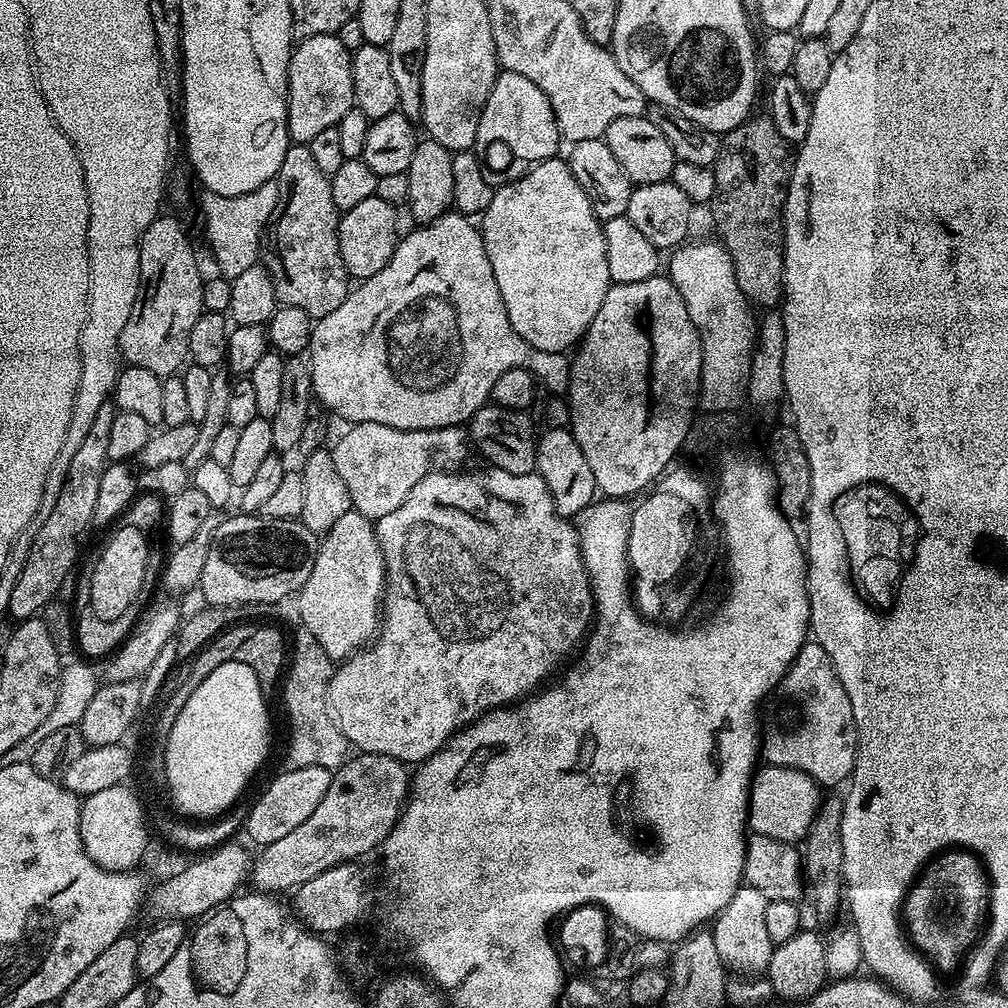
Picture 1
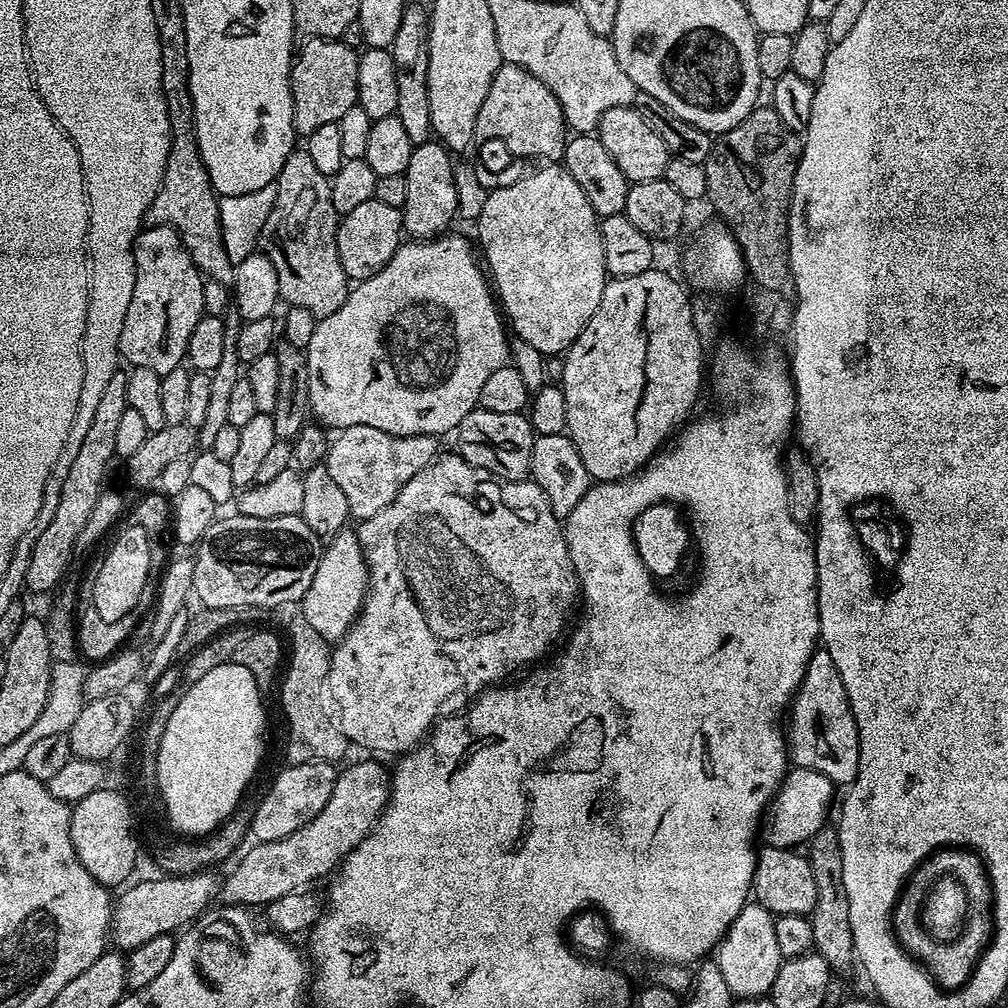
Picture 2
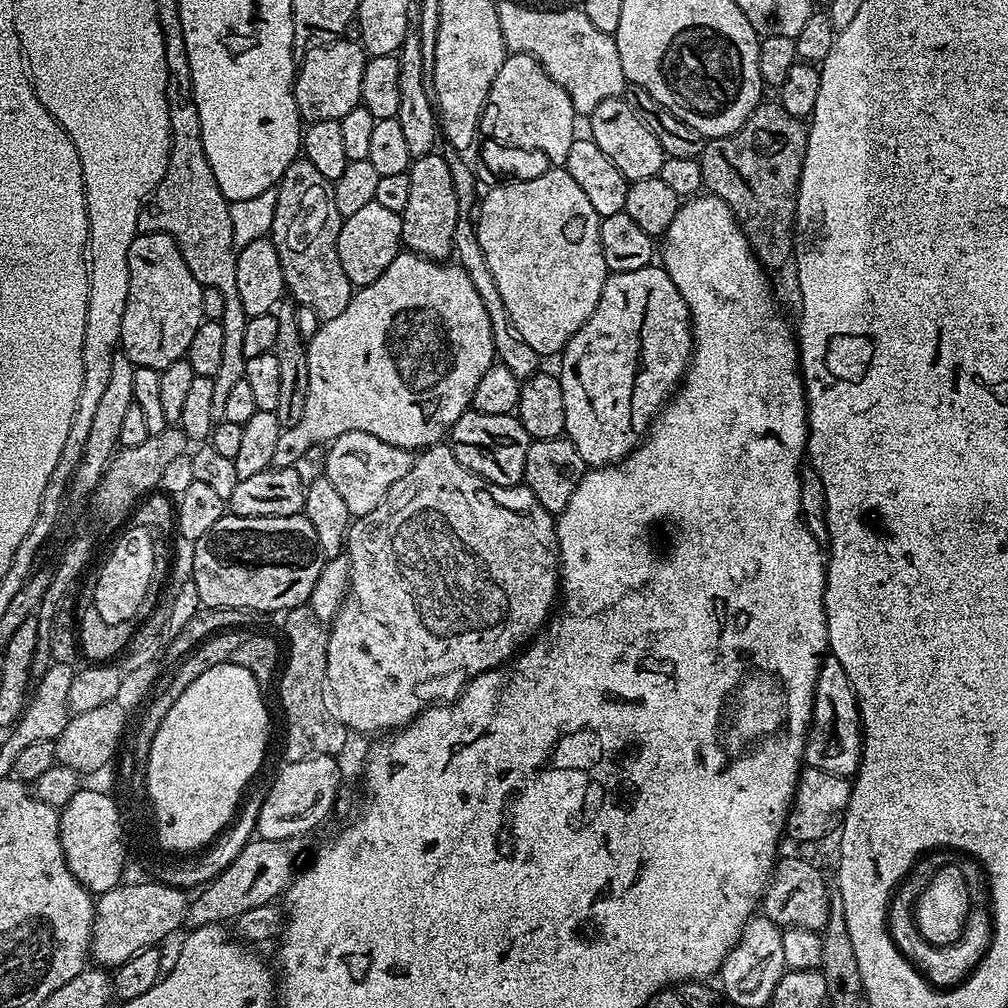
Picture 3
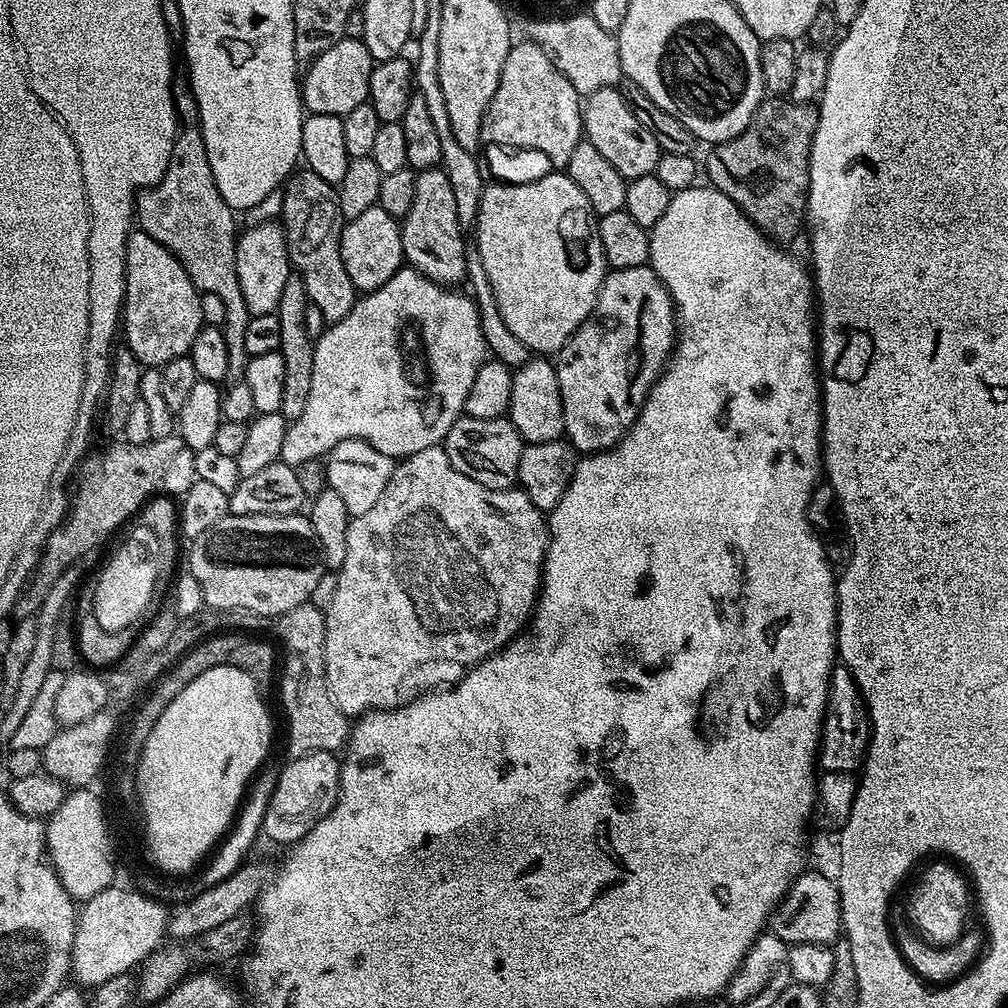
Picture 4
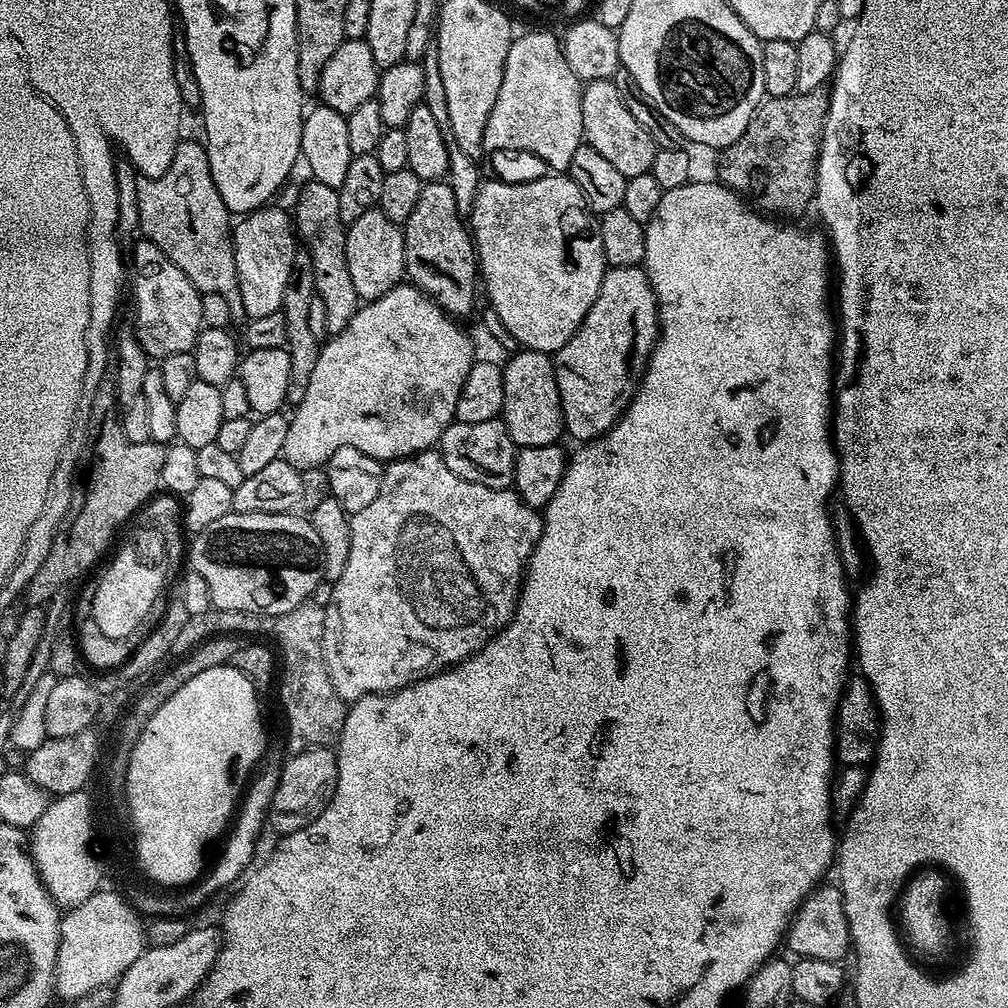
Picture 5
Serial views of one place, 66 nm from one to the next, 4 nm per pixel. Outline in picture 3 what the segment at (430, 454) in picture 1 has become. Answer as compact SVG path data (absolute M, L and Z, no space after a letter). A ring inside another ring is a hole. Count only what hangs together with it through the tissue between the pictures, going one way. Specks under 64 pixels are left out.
M354 430L350 434L342 434L337 440L327 445L326 470L324 476L338 490L338 495L346 501L349 517L370 514L382 498L398 482L398 478L406 475L414 459L407 448L390 446L390 442L382 442L382 438L374 438L374 434L366 434L362 430Z

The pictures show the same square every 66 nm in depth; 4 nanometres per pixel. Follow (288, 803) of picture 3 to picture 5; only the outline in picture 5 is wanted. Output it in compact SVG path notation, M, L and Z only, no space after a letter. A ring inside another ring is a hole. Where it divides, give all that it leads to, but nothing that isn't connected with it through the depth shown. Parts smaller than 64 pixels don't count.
M331 747L308 748L305 752L297 752L287 758L289 760L283 761L280 769L278 786L274 790L266 821L267 827L279 834L302 830L302 826L314 822L314 818L318 818L318 814L322 814L330 802L338 782L338 762Z

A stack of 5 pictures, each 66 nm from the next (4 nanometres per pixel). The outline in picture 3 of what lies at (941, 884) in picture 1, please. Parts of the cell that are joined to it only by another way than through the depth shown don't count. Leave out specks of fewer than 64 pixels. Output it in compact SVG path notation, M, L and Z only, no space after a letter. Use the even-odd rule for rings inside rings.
M932 852L921 857L913 864L911 871L897 885L893 892L892 900L888 906L888 933L894 942L897 950L910 961L917 971L924 976L928 983L937 988L950 988L964 982L969 973L980 964L980 960L988 952L989 946L992 944L992 929L994 921L991 917L991 911L987 905L984 906L978 902L984 891L984 872L981 865L974 860L964 862L961 867L968 888L973 906L968 912L960 938L954 944L938 945L930 943L920 933L914 916L914 906L917 898L924 892L924 888L930 884L930 880L934 877L938 869L946 863L943 853Z

